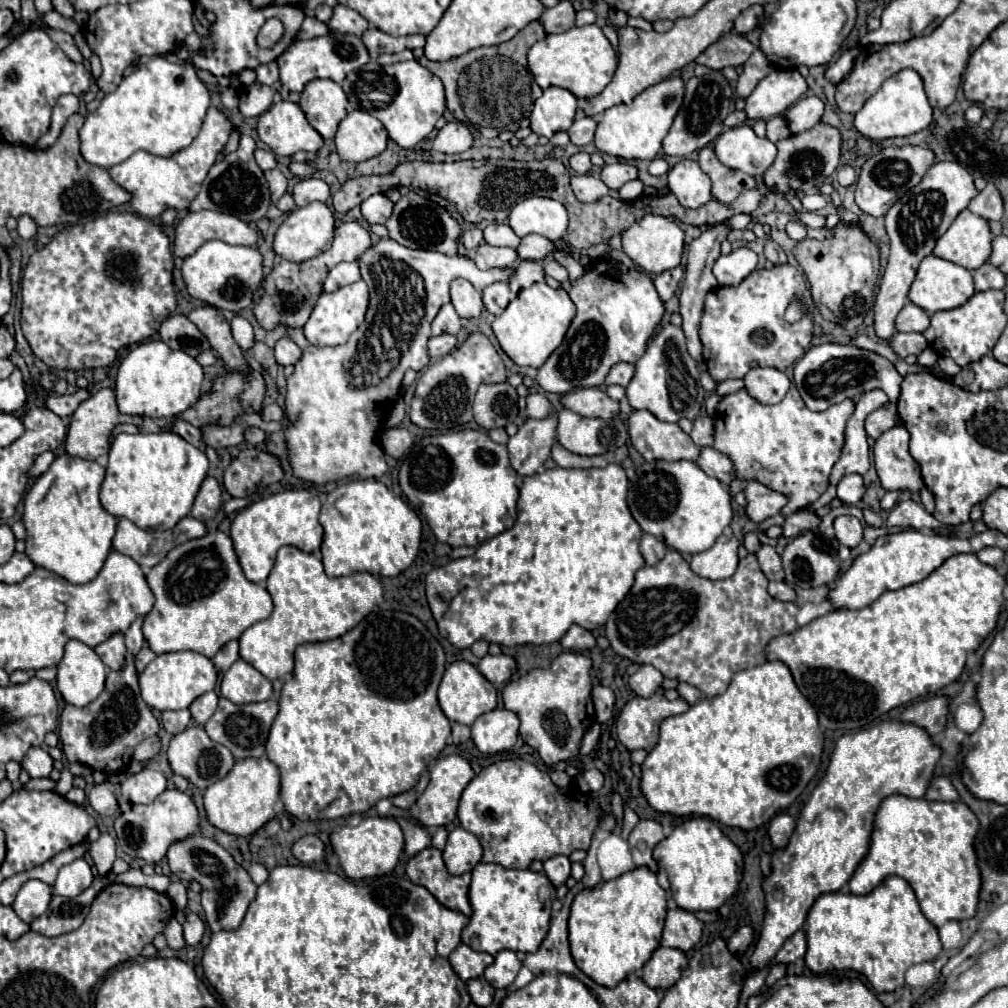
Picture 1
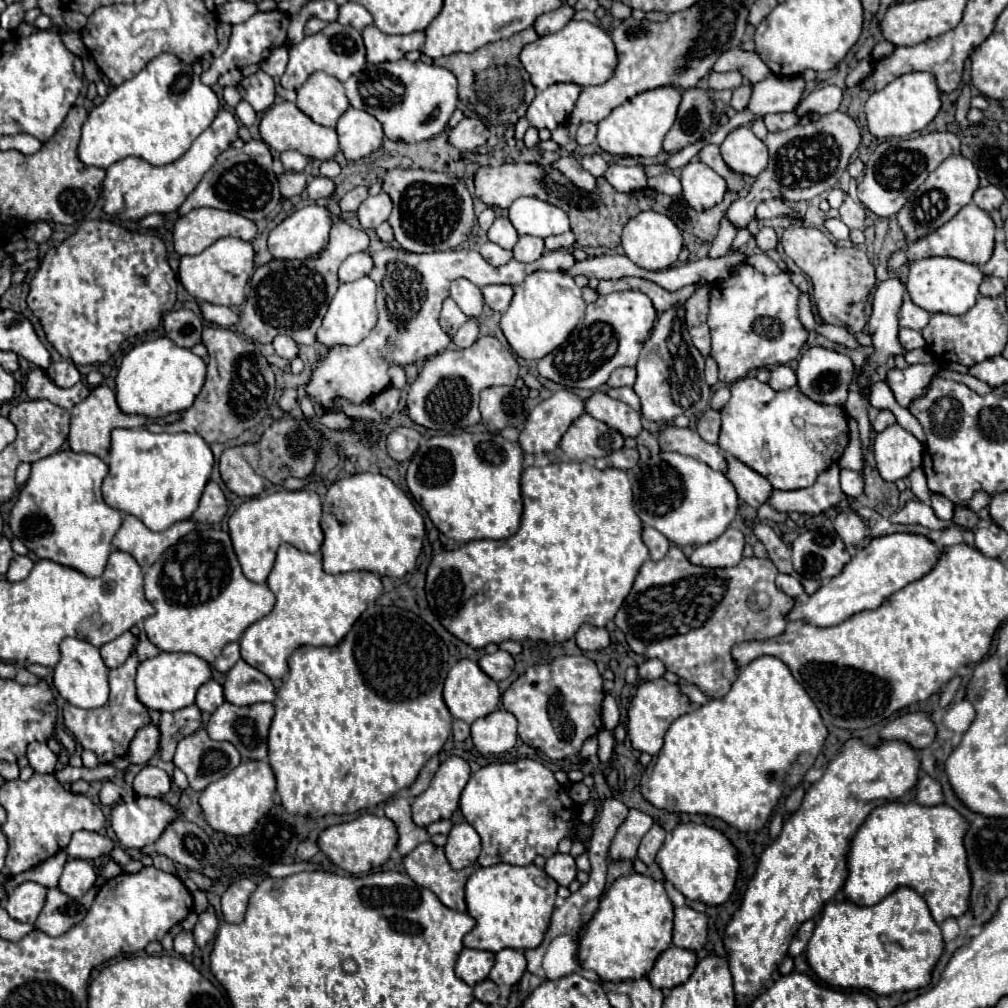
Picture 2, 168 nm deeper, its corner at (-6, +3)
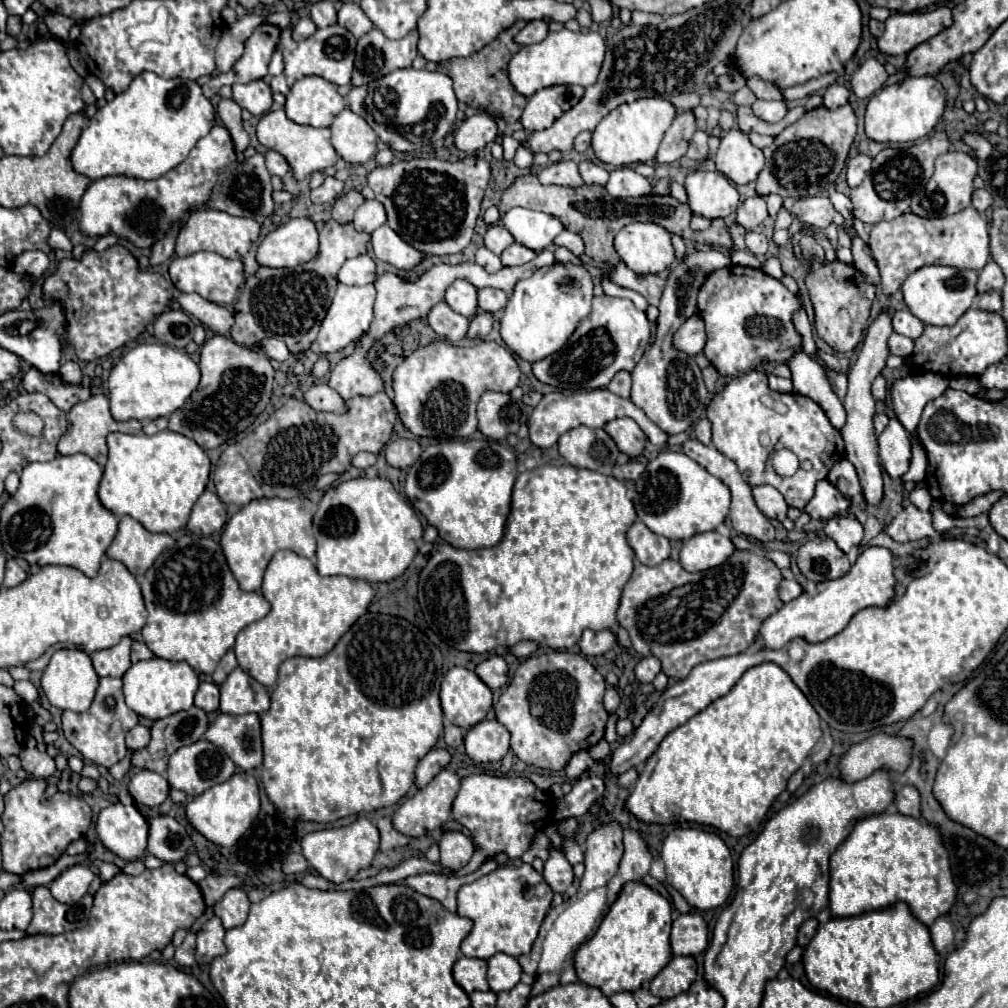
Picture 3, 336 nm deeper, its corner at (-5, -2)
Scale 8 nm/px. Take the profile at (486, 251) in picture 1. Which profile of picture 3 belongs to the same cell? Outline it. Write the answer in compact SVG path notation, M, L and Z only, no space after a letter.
M480 247L480 249L476 251L476 263L478 263L478 265L482 265L488 273L496 273L496 271L500 271L500 269L502 269L500 257L498 257L498 255L494 255L492 251L488 251L486 247Z

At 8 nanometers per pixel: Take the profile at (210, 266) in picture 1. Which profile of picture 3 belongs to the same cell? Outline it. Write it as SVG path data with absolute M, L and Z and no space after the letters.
M200 251L188 257L174 257L170 263L170 279L176 285L178 291L182 293L198 293L200 297L218 303L218 305L228 305L236 299L236 291L240 283L244 281L244 265L242 261L230 261L224 259L218 253L212 251Z

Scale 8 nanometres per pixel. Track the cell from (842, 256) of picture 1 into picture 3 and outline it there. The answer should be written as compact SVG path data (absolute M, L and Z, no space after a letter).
M812 261L810 267L812 271L806 277L806 287L816 313L816 333L838 353L852 351L864 339L876 287L868 285L860 271L840 261L830 265Z

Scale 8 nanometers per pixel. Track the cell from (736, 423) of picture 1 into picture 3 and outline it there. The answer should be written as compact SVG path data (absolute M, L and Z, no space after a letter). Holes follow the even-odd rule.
M752 369L734 377L722 391L718 391L706 407L706 417L712 423L712 443L714 447L730 457L748 485L772 485L776 487L786 503L796 509L804 509L814 495L814 487L820 479L826 479L832 465L844 459L844 441L838 429L828 423L822 407L812 399L798 393L776 393L768 387L766 373ZM762 395L768 395L776 405L782 405L784 411L766 407ZM776 449L792 449L800 459L800 469L792 477L780 477L772 469L770 455Z

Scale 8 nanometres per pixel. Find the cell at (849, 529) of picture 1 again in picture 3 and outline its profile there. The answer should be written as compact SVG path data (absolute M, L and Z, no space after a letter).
M836 515L826 521L824 533L844 551L848 553L850 547L858 545L862 539L862 525L858 519L848 515Z

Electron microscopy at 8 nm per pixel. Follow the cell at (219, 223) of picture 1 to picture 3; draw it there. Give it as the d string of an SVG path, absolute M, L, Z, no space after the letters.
M214 209L196 211L190 215L188 223L184 223L184 227L178 233L176 255L186 257L186 255L192 255L198 251L214 251L226 259L240 259L250 251L250 247L258 239L258 235L260 235L260 223L254 219L234 217L224 211L214 211Z

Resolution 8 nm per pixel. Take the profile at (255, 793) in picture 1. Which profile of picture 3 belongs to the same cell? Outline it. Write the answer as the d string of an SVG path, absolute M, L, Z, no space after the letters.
M236 773L232 779L210 787L202 795L194 797L186 805L186 817L190 825L204 835L208 841L222 845L222 847L232 847L252 825L260 811L260 797L258 797L258 783L250 773Z

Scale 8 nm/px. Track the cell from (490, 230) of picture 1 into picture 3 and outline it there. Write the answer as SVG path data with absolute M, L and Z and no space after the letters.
M492 225L484 235L484 245L496 255L500 255L512 243L514 243L514 237L504 225Z

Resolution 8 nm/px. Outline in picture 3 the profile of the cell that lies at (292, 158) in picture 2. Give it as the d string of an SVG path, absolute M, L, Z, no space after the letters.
M268 149L268 151L266 151L264 159L266 159L266 169L270 171L270 175L278 175L278 177L284 177L284 175L290 171L290 167L288 167L286 159L284 159L280 153L272 151L272 149Z

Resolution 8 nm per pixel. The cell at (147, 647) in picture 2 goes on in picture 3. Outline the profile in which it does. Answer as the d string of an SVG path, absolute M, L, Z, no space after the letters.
M142 641L132 643L132 663L142 661L142 659L152 659L152 657L154 657L154 653L146 647L146 643L142 643Z

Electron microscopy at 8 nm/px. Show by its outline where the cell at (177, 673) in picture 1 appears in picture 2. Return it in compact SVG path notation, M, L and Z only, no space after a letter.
M159 652L155 658L145 660L137 668L137 696L149 710L181 710L195 702L197 690L211 680L211 664L195 654Z

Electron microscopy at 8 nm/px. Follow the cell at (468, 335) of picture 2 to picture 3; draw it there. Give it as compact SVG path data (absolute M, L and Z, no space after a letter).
M478 313L478 315L474 315L472 321L470 321L468 337L470 339L486 337L492 331L492 323L494 323L494 315L492 313Z

